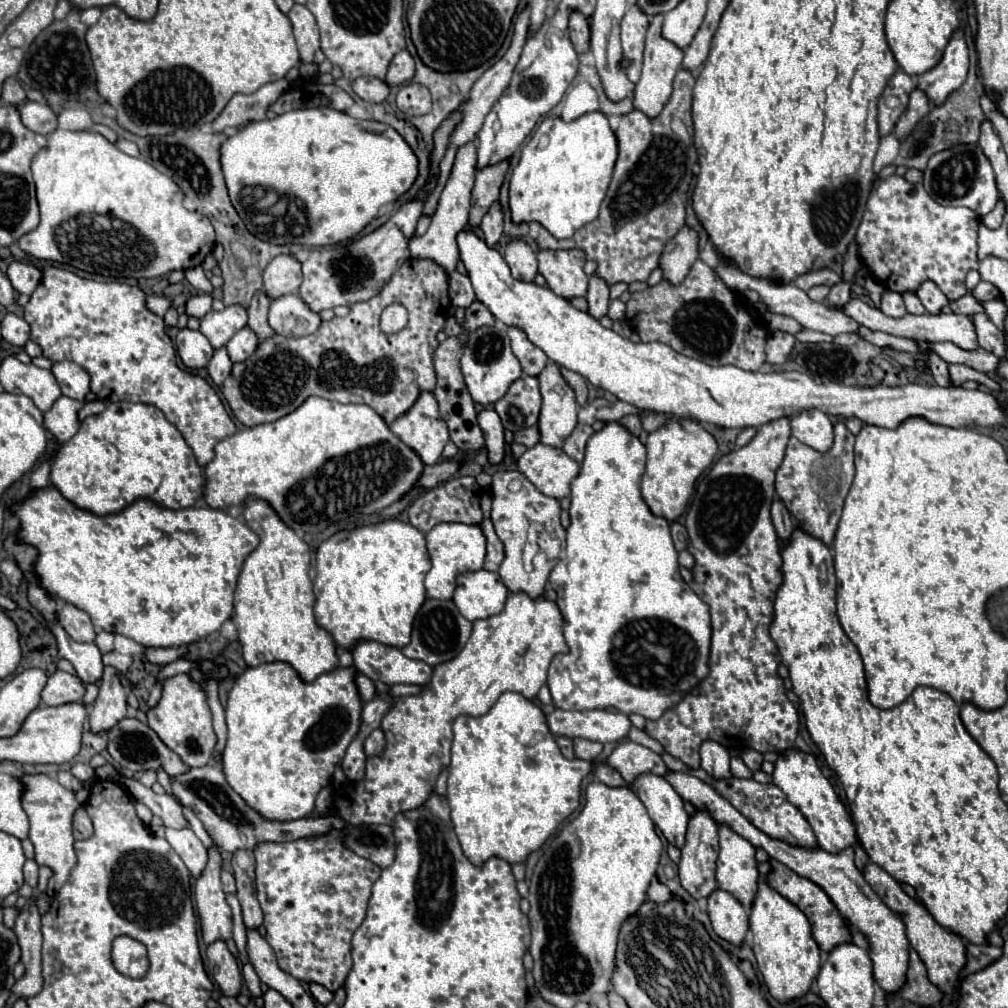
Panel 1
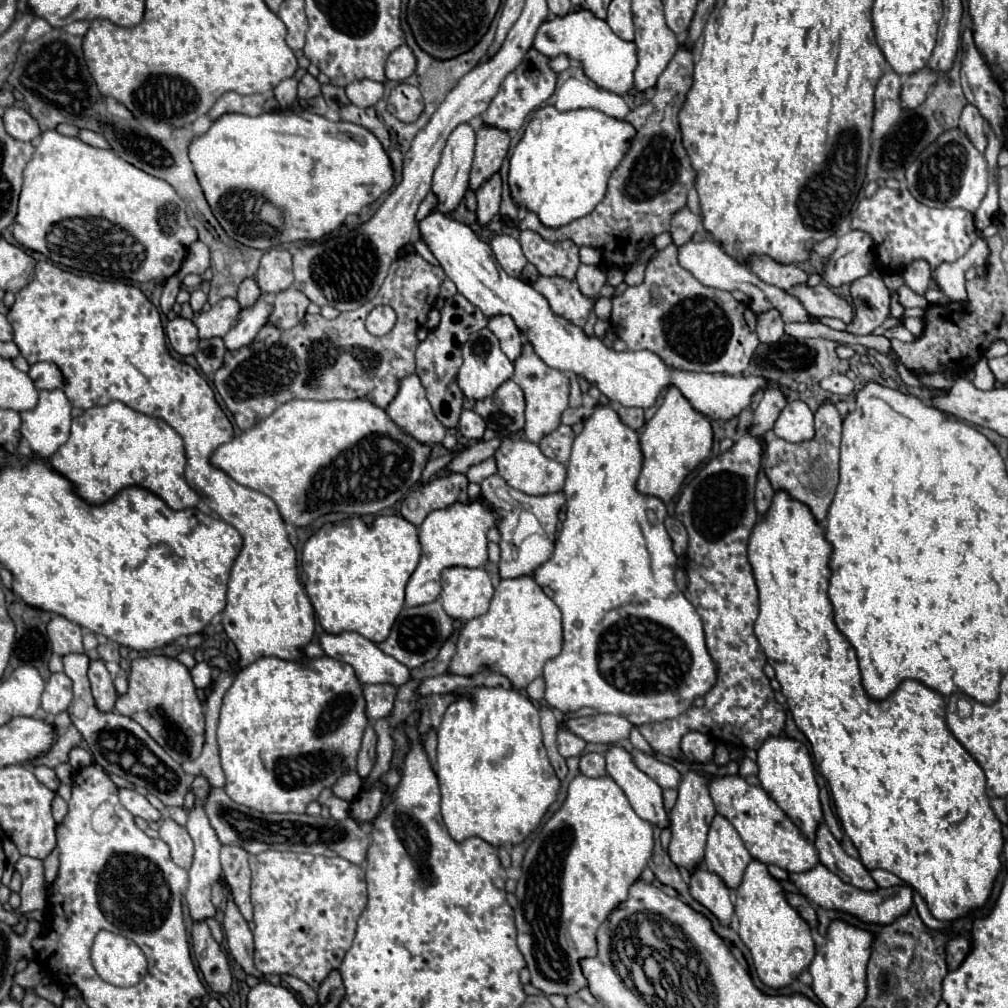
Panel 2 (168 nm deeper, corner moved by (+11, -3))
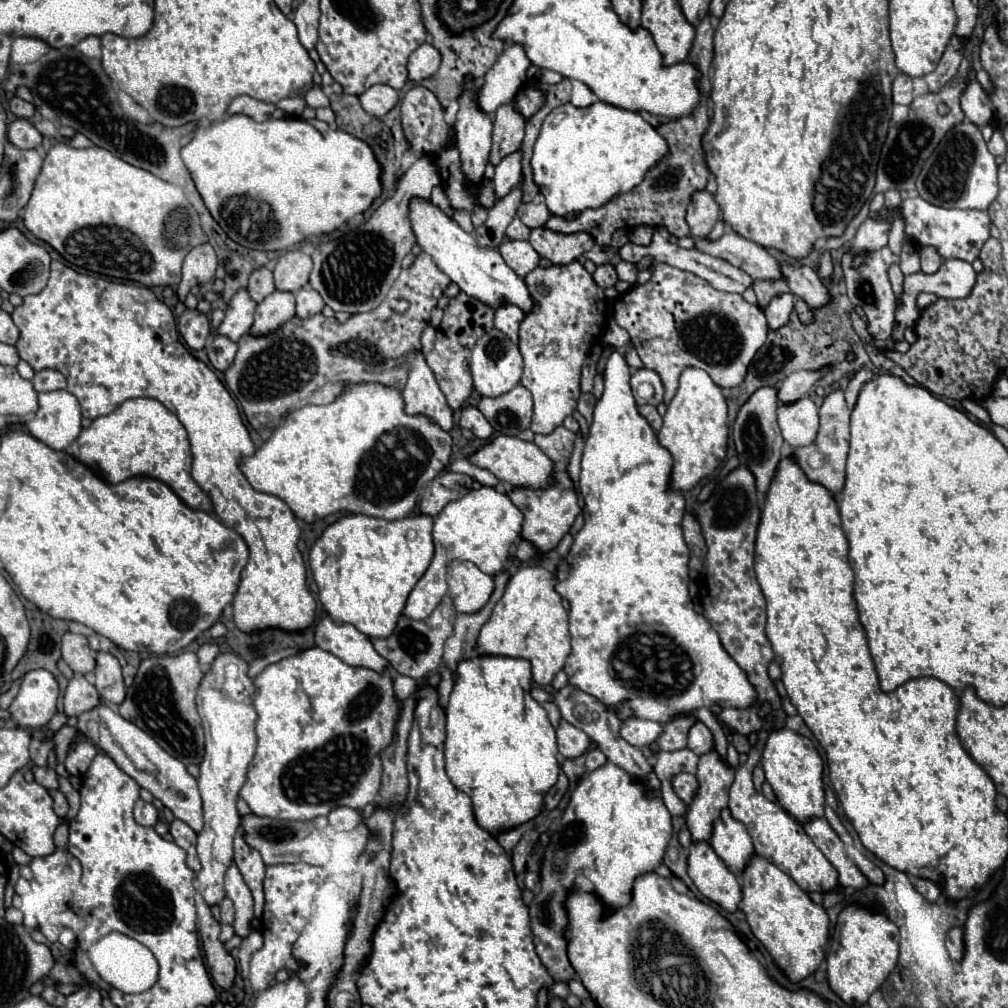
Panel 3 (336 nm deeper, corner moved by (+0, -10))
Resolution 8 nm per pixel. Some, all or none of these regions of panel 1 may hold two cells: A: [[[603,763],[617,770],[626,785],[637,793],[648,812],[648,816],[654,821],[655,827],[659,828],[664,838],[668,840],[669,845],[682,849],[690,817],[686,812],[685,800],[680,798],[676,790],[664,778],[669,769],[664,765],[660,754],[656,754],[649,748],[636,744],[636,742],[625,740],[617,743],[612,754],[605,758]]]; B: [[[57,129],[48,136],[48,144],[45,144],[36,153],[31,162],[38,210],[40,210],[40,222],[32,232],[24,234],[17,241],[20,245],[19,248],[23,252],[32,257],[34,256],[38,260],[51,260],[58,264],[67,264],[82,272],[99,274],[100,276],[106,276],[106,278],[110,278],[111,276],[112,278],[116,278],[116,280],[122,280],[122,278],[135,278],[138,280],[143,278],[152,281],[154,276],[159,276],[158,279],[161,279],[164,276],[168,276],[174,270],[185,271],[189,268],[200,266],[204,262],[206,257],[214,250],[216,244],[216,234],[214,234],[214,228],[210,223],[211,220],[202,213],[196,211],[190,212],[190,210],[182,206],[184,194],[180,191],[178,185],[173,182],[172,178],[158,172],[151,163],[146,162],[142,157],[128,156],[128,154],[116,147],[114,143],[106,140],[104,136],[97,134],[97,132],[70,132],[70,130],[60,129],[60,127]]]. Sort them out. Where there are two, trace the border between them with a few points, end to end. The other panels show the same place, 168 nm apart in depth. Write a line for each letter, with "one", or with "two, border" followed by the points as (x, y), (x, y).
A: two, border (663, 777), (656, 773), (640, 773), (633, 780), (631, 786)
B: one

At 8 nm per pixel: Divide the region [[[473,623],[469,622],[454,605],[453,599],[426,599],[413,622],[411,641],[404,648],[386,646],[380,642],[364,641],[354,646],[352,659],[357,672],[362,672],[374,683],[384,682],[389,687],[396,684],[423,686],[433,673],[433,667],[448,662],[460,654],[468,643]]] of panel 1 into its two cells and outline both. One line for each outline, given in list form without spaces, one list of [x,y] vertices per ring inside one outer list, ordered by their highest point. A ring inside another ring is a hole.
[[[426,599],[413,622],[411,641],[402,648],[402,654],[412,660],[426,662],[432,667],[448,662],[460,654],[468,643],[473,623],[469,622],[454,605],[453,599],[435,600]]]
[[[358,642],[351,653],[357,672],[389,687],[396,684],[422,687],[433,673],[433,667],[426,662],[412,660],[402,654],[401,648],[380,642]]]

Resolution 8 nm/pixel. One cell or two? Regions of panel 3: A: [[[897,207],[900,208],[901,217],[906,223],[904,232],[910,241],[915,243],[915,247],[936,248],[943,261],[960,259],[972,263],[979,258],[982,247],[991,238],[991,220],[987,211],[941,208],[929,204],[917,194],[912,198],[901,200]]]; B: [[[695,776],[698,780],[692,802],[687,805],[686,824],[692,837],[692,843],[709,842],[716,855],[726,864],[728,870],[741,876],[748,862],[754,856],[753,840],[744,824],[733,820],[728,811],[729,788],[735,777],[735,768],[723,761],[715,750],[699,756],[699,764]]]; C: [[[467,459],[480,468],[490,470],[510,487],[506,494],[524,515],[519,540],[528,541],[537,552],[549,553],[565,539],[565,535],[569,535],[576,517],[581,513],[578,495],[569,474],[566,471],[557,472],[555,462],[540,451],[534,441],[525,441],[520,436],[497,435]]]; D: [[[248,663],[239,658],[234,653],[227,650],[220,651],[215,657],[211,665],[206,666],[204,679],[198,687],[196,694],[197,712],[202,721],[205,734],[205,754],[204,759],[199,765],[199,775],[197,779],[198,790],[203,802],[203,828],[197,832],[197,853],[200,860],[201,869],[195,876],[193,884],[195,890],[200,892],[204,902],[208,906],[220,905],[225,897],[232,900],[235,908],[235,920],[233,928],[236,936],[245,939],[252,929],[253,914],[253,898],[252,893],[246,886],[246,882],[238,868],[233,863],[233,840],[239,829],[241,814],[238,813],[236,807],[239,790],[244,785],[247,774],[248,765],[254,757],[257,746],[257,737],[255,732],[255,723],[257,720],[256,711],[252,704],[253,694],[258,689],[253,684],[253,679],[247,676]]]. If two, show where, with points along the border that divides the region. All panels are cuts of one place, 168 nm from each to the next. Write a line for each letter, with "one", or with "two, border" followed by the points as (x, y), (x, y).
A: one
B: two, border (726, 806), (713, 822), (709, 841)
C: two, border (556, 471), (554, 473), (554, 482), (546, 489), (510, 488)
D: two, border (233, 863), (224, 874), (225, 896)

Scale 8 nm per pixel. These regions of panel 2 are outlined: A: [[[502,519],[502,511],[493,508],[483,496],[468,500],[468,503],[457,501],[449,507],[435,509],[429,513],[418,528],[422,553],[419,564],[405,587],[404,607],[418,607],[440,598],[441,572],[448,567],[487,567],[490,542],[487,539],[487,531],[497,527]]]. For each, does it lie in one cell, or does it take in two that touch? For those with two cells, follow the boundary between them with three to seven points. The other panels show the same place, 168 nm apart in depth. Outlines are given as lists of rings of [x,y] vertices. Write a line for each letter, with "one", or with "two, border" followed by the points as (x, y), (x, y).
A: one

